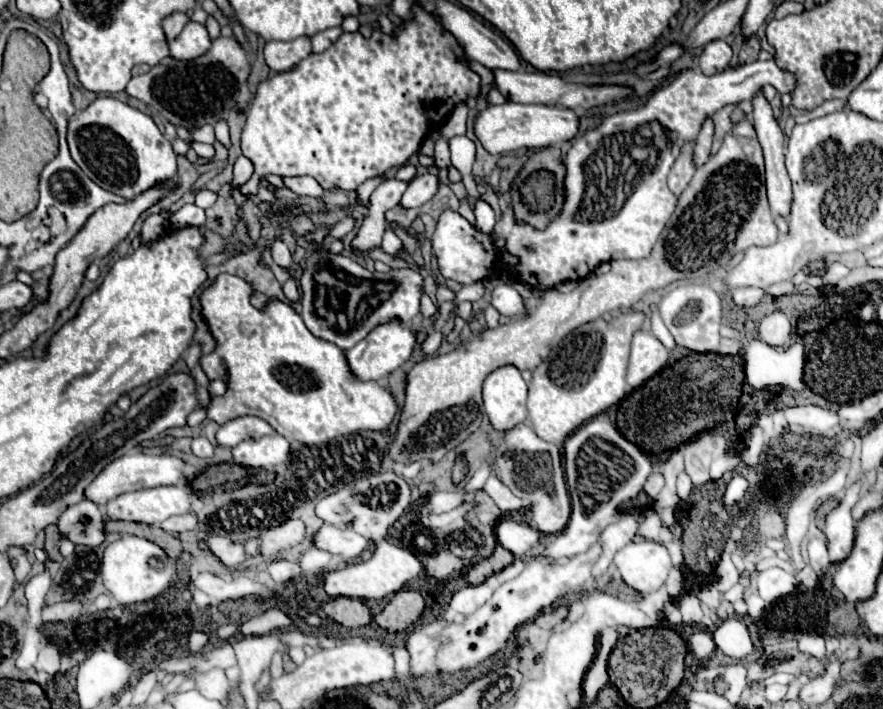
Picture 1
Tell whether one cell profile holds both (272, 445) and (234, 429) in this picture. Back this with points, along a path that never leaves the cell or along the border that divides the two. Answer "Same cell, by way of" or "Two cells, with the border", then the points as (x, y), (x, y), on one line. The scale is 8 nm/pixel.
Two cells, with the border (232, 450), (245, 440), (251, 438), (260, 438), (261, 436), (266, 435), (273, 435), (275, 432)

